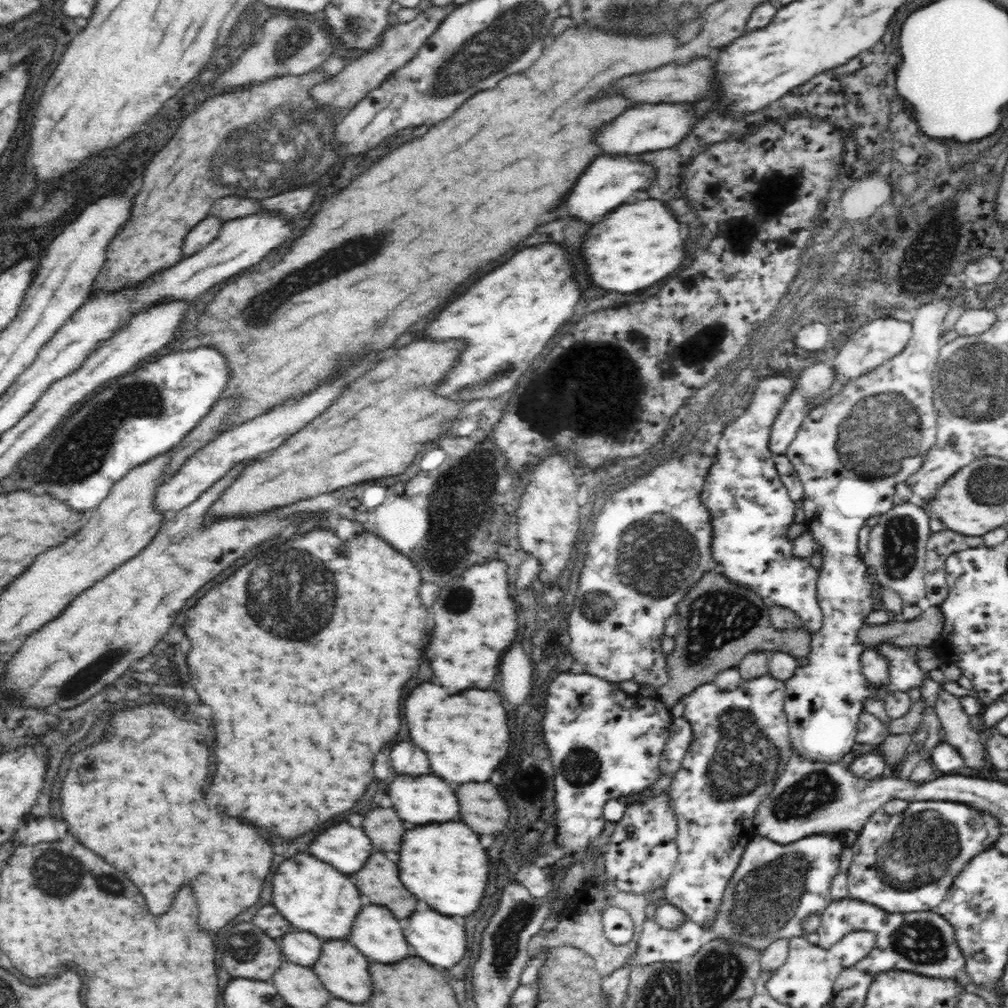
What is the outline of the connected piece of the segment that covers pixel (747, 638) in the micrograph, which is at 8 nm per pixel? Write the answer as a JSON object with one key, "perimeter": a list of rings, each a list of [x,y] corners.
{"perimeter":[[[722,572],[706,573],[677,606],[680,628],[676,647],[667,656],[668,683],[657,688],[657,697],[671,710],[697,687],[713,683],[724,670],[736,668],[742,658],[755,651],[784,652],[808,658],[813,634],[807,628],[779,630],[770,623],[769,606],[747,586],[736,585]]]}

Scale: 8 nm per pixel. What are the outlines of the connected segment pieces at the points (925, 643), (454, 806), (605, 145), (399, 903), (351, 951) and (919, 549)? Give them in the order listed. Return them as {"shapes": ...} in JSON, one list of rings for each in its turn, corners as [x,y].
{"shapes":[[[[928,608],[912,621],[866,625],[859,631],[858,638],[865,649],[872,649],[875,644],[895,644],[907,649],[934,647],[943,625],[941,608]]],[[[398,776],[390,782],[390,800],[394,804],[396,814],[412,824],[428,824],[428,822],[450,822],[458,814],[458,798],[450,786],[438,776]]],[[[690,103],[642,104],[626,110],[612,122],[612,126],[604,126],[600,130],[600,150],[602,154],[626,154],[636,156],[646,151],[666,149],[679,144],[695,126],[695,114]]],[[[372,854],[364,870],[356,872],[356,886],[372,904],[390,908],[396,918],[408,918],[416,910],[416,898],[402,886],[396,864],[386,854]]],[[[344,940],[324,942],[320,960],[316,962],[316,966],[312,966],[312,970],[316,970],[316,976],[320,978],[320,982],[324,982],[326,990],[330,994],[334,994],[336,998],[342,998],[342,1000],[348,1000],[354,1004],[362,1004],[372,996],[372,980],[368,974],[368,960],[350,942],[344,942]]],[[[915,500],[894,505],[870,529],[864,561],[881,586],[896,591],[904,604],[916,605],[926,596],[925,562],[931,534],[930,514]]]]}

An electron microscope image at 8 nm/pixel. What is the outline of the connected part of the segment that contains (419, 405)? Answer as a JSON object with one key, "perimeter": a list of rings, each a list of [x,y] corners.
{"perimeter":[[[414,340],[402,348],[386,351],[380,362],[348,386],[324,413],[288,437],[278,448],[245,464],[243,472],[221,494],[212,514],[256,514],[256,510],[276,510],[276,506],[290,506],[298,500],[308,500],[364,480],[402,474],[414,462],[416,454],[426,450],[424,446],[428,442],[444,434],[440,431],[444,430],[444,424],[466,408],[434,393],[436,382],[454,366],[462,350],[464,343],[460,340]]]}

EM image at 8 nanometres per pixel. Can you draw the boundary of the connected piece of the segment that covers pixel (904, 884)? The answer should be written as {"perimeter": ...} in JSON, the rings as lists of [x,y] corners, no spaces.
{"perimeter":[[[917,800],[909,803],[897,815],[876,811],[869,815],[868,822],[865,822],[858,832],[856,842],[851,845],[853,859],[847,872],[850,899],[872,903],[892,914],[936,910],[947,897],[948,890],[951,890],[952,883],[962,872],[964,865],[988,846],[995,845],[998,836],[1006,832],[1007,828],[998,824],[996,817],[972,809],[967,803]]]}

